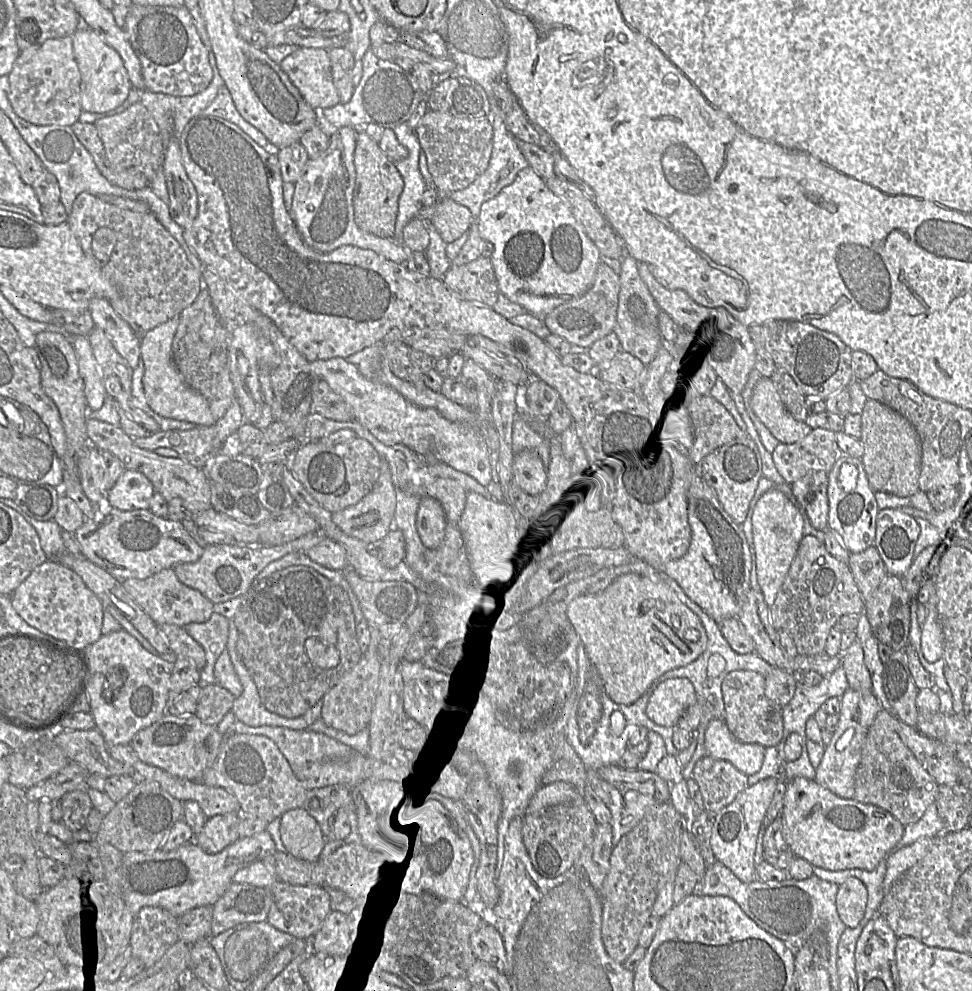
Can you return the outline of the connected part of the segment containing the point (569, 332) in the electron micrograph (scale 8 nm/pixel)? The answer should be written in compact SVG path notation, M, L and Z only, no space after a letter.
M600 262L595 280L585 293L570 299L542 316L542 321L552 334L566 339L572 345L588 349L594 342L614 332L617 321L620 275Z

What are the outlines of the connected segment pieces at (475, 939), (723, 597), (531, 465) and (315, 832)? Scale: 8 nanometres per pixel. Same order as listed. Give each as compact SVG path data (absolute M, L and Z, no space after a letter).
M484 923L470 936L470 945L477 959L505 971L507 958L503 937L495 924Z
M698 466L698 473L692 479L690 486L688 488L687 497L688 497L688 520L689 520L690 528L691 528L690 546L684 556L667 563L665 567L663 569L660 569L659 571L664 573L668 577L673 578L675 581L677 581L677 583L682 587L682 589L687 594L687 596L689 596L695 603L697 603L717 623L727 618L734 618L734 617L737 618L738 614L740 613L742 609L743 604L745 603L747 593L750 590L751 554L750 554L749 545L747 543L747 539L745 537L743 529L740 526L740 524L737 524L723 509L714 491L705 482L705 480L699 473L699 466Z
M534 451L515 455L513 474L520 487L532 496L541 497L547 488L547 467Z
M303 807L280 818L280 836L287 853L308 862L318 861L326 841L317 821Z

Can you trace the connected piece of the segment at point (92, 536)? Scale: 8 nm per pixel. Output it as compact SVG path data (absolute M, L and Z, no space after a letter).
M93 504L98 514L75 531L81 554L116 579L146 579L179 563L197 561L204 548L187 532L181 521L154 515L149 509L122 511Z

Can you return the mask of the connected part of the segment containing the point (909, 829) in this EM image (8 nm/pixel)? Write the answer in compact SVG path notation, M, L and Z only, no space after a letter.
M934 802L928 806L923 816L917 822L905 826L903 837L893 851L909 846L918 839L933 839L945 832L945 826L938 815L936 803Z

